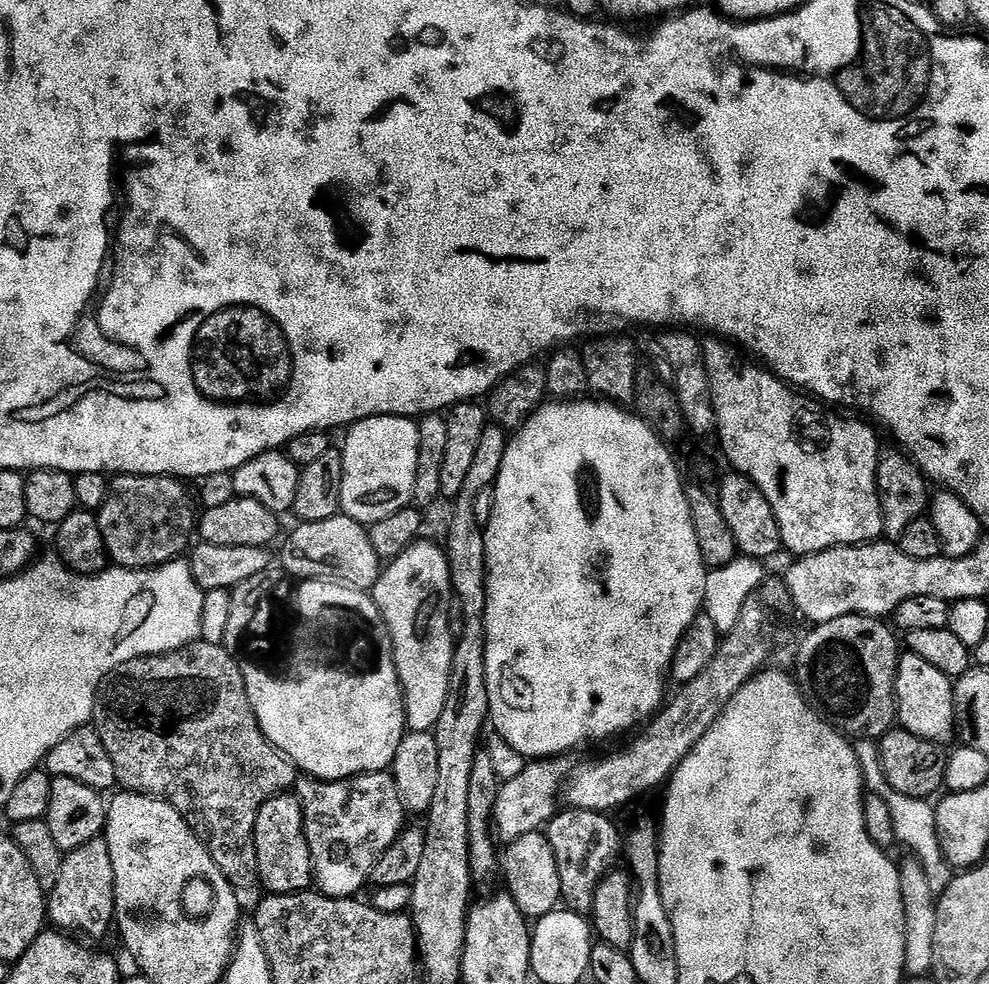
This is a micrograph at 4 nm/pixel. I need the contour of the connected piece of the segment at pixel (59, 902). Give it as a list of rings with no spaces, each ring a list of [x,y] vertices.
[[[97,838],[86,842],[86,846],[78,846],[65,855],[62,862],[62,874],[58,874],[58,886],[50,890],[46,900],[46,916],[52,920],[57,929],[65,934],[77,937],[89,936],[92,940],[100,940],[108,931],[113,931],[116,918],[116,883],[114,882],[114,866],[110,862],[110,846],[107,839]]]

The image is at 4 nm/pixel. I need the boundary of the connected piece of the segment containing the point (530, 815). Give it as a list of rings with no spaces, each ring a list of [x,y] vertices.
[[[537,759],[535,762],[529,762],[526,770],[518,774],[518,778],[510,778],[501,783],[498,790],[498,802],[494,802],[490,821],[497,841],[501,840],[500,842],[507,845],[522,838],[522,834],[541,831],[556,815],[558,811],[556,800],[562,772],[559,772],[552,764],[555,763],[551,759]]]

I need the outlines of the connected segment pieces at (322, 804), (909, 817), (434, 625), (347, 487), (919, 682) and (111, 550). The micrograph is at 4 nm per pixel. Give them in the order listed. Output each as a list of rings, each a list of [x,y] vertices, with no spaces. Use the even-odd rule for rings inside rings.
[[[385,770],[382,772],[364,772],[360,776],[349,776],[347,780],[317,780],[315,778],[300,778],[297,779],[294,789],[295,795],[300,798],[300,805],[304,811],[304,833],[306,834],[306,842],[310,846],[310,854],[312,855],[312,871],[314,873],[315,887],[324,896],[333,896],[339,900],[347,900],[360,894],[364,888],[364,883],[367,885],[372,879],[372,866],[376,863],[376,859],[382,855],[400,835],[405,827],[406,809],[400,800],[398,788],[392,778],[391,771]]]
[[[858,740],[854,744],[856,757],[860,763],[860,773],[864,779],[864,787],[869,793],[880,795],[890,806],[890,814],[893,815],[894,834],[897,841],[909,848],[911,855],[920,863],[922,870],[926,872],[926,879],[930,890],[941,896],[950,886],[954,875],[954,869],[944,859],[944,851],[938,838],[938,826],[936,825],[936,809],[928,800],[910,798],[906,794],[898,794],[890,782],[886,782],[886,774],[882,770],[882,758],[880,757],[880,746],[875,740]]]
[[[411,544],[381,571],[378,582],[370,589],[370,595],[382,614],[383,625],[388,629],[388,636],[392,640],[392,661],[396,663],[396,673],[400,686],[404,689],[404,719],[407,727],[413,732],[432,732],[446,702],[454,647],[454,628],[449,621],[453,590],[447,555],[441,549],[439,552],[432,544]]]
[[[371,416],[351,425],[347,432],[348,437],[345,438],[344,444],[342,443],[344,473],[340,512],[367,526],[374,522],[382,522],[382,518],[390,518],[390,514],[409,507],[413,503],[414,478],[418,474],[419,423],[406,416]]]
[[[905,651],[896,666],[896,714],[899,727],[910,734],[944,742],[957,727],[953,677],[942,674],[938,666],[930,666],[926,658],[918,658],[918,654]]]
[[[116,474],[109,479],[108,493],[95,515],[98,526],[102,530],[104,551],[107,552],[109,561],[115,567],[157,568],[170,563],[171,560],[183,557],[189,551],[194,533],[198,528],[198,512],[192,509],[192,500],[188,497],[184,484],[183,479],[174,476]]]

